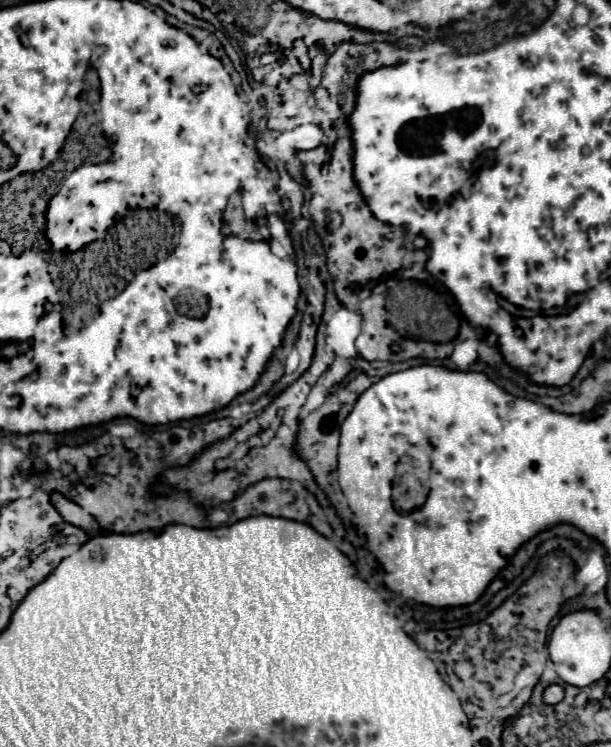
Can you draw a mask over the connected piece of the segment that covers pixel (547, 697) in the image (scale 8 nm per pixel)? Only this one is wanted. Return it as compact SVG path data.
M553 684L553 686L547 686L547 688L545 688L545 692L543 692L543 702L545 702L545 704L557 704L557 702L563 700L563 696L565 696L565 690L563 690L561 686Z

